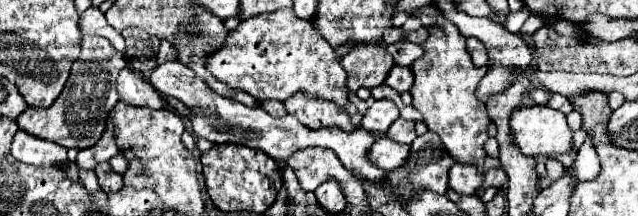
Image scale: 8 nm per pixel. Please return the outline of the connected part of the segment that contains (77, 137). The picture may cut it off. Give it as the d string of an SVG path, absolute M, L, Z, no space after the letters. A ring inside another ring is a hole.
M82 36L82 52L74 60L70 78L50 108L34 108L30 106L18 116L20 130L34 134L36 138L58 142L64 148L84 150L90 148L102 138L104 122L108 112L118 102L116 92L116 78L118 72L126 66L124 54L114 50L112 44L102 36Z

